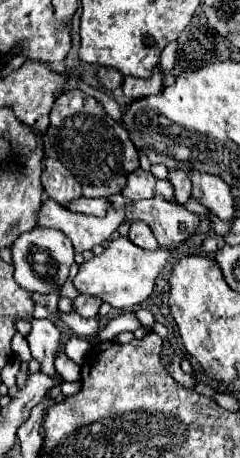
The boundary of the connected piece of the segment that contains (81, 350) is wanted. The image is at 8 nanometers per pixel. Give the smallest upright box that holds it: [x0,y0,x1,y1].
[64,337,88,363]

